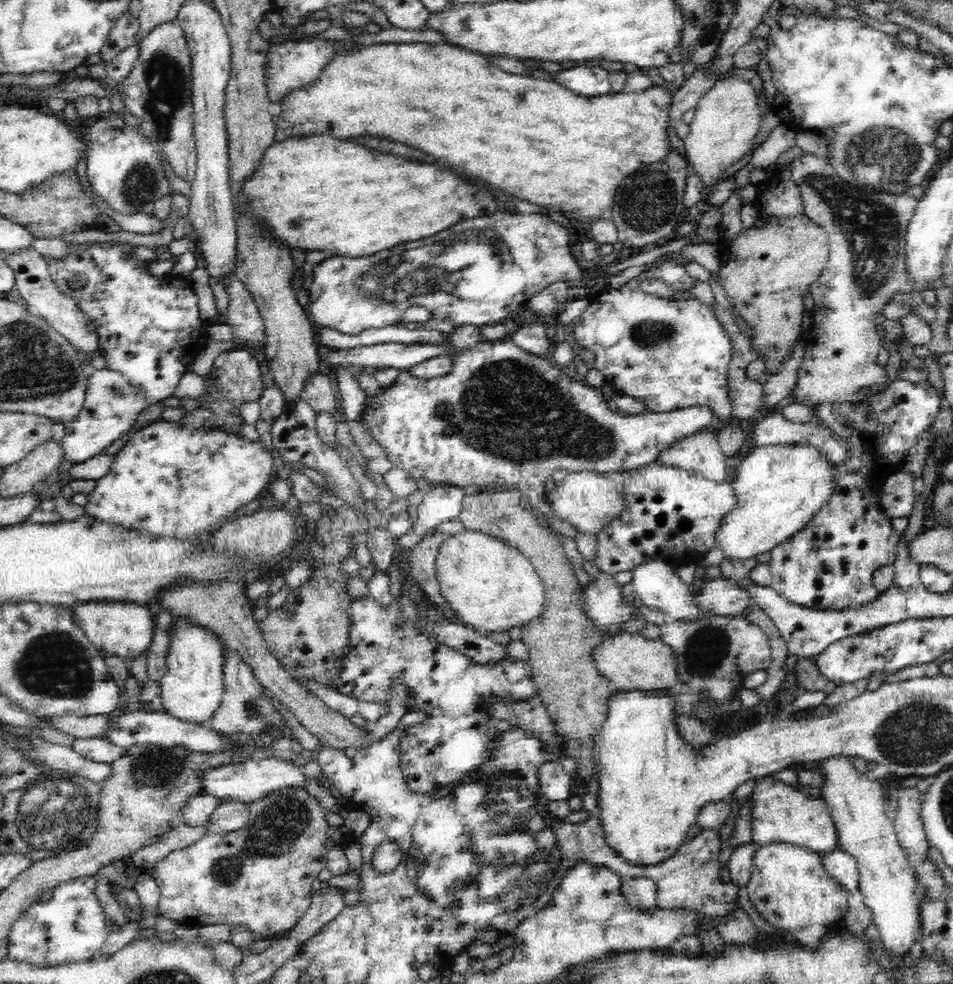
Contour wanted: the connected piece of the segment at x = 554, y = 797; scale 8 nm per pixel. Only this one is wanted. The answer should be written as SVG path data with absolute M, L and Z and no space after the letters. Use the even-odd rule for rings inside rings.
M546 761L538 772L539 788L547 802L568 800L572 790L570 775L562 771L560 761Z

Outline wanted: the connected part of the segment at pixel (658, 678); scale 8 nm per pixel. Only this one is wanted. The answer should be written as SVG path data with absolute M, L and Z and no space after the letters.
M616 634L604 640L593 650L594 667L605 676L616 691L630 692L630 690L667 690L675 700L675 690L680 684L676 666L676 655L660 637L648 639L642 634Z

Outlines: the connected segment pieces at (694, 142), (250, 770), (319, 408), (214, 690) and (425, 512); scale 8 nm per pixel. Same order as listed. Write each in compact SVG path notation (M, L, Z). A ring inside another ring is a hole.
M726 78L716 80L702 95L696 106L690 125L690 134L684 138L685 158L689 162L687 172L695 172L706 187L711 191L717 184L720 174L736 164L736 160L743 162L742 156L752 149L752 140L760 130L762 110L758 107L759 96L752 89L749 80Z
M277 757L226 764L220 768L206 770L201 776L204 794L221 801L236 800L243 803L256 802L281 789L304 789L306 784L304 769Z
M319 371L318 374L310 378L304 386L302 398L318 412L327 412L332 416L336 416L336 408L338 405L338 392L334 392L332 388L332 380L330 376Z
M174 616L167 622L173 626L167 650L165 675L159 681L162 711L193 723L208 723L222 700L224 688L225 647L219 635L194 623L186 616Z
M430 483L429 487L418 505L418 518L414 526L396 542L401 550L414 548L426 532L435 528L437 524L459 518L461 504L468 491L457 486L434 483Z

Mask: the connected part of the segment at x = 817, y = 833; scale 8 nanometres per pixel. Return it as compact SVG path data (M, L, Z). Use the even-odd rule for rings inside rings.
M771 776L757 780L751 800L751 833L756 845L788 843L822 856L839 847L837 828L823 798L815 799Z

